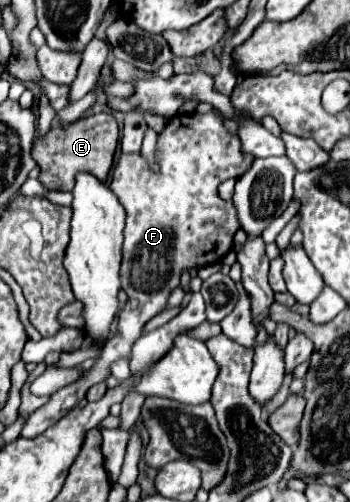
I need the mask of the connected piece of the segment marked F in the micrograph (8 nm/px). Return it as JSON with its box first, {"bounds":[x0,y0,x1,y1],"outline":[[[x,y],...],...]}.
{"bounds":[22,108,254,438],"outline":[[[212,108],[206,114],[176,114],[168,120],[162,134],[158,134],[154,158],[160,166],[158,172],[148,168],[148,160],[140,152],[120,154],[112,170],[110,188],[120,198],[126,210],[126,228],[122,244],[120,284],[128,294],[128,302],[120,312],[118,334],[112,336],[96,364],[82,372],[82,376],[60,388],[50,400],[30,414],[22,436],[36,438],[68,410],[78,406],[88,388],[104,382],[110,376],[110,364],[128,358],[132,344],[142,336],[142,326],[166,308],[170,292],[180,284],[184,270],[198,270],[208,264],[220,262],[232,250],[232,238],[240,228],[236,206],[232,200],[222,200],[218,186],[224,180],[240,178],[252,166],[254,156],[244,154],[240,138],[224,126],[222,114]]]}

